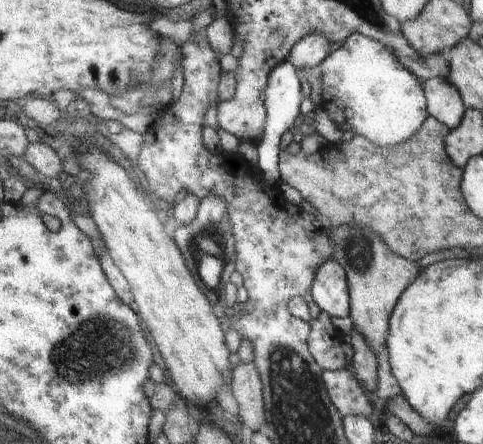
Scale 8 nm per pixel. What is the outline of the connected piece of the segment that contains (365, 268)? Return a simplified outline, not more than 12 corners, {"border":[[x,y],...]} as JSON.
{"border":[[371,226],[331,227],[355,330],[377,353],[425,270]]}

